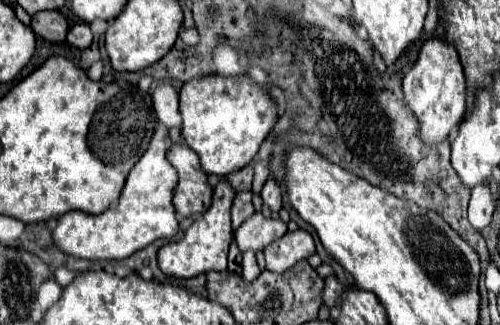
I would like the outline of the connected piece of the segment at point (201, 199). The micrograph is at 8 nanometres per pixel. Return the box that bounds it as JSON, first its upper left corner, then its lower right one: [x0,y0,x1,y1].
[168,142,212,216]

